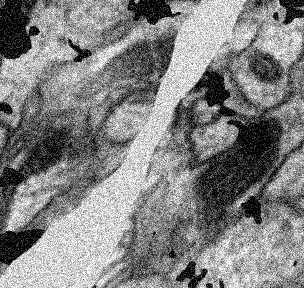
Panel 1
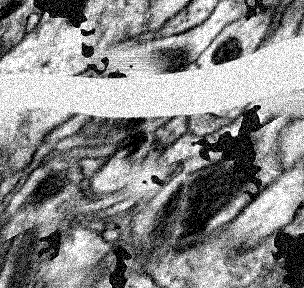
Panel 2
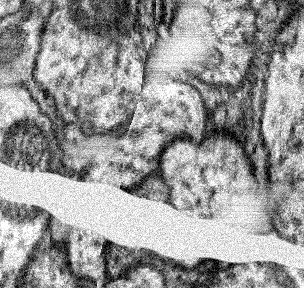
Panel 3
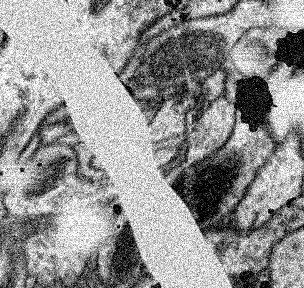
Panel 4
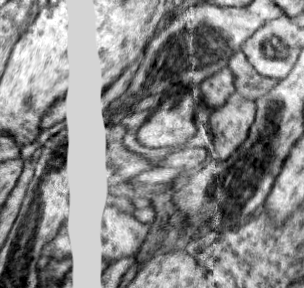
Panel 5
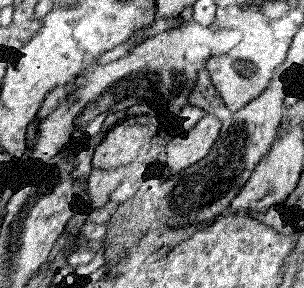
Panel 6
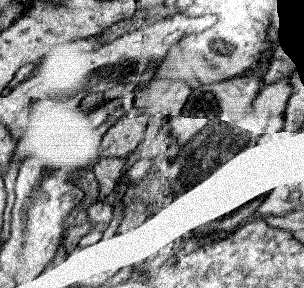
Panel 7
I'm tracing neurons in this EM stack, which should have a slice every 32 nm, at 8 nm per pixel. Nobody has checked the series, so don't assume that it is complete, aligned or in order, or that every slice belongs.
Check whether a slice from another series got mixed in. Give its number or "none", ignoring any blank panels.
3

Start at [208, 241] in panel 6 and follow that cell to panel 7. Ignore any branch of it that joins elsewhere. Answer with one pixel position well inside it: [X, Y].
[231, 287]

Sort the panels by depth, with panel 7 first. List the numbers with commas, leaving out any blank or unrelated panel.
7, 6, 1, 5, 2, 4

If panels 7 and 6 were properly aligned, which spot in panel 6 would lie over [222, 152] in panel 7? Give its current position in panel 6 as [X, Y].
[217, 178]

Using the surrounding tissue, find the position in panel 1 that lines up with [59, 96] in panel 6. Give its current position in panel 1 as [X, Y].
[58, 72]

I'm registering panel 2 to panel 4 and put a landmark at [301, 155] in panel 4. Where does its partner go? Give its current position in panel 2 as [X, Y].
[303, 185]

